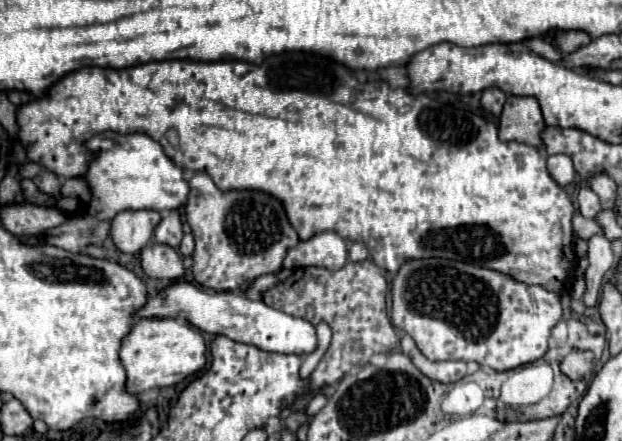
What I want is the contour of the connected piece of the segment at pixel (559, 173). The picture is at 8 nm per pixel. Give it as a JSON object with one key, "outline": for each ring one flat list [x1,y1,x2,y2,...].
{"outline":[[565,154,549,156,549,158,547,158,547,168,549,168,549,174,551,174,561,186,573,182,573,178,575,178,573,162,571,162,571,158,565,156]]}

